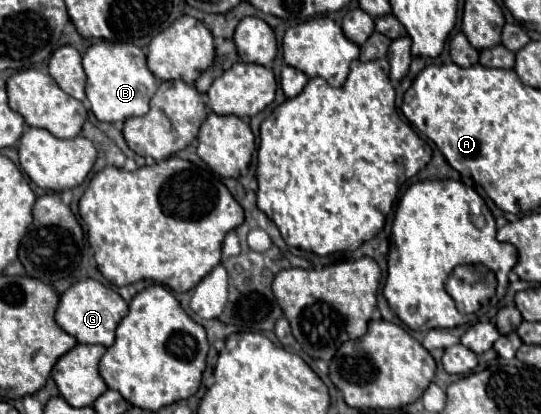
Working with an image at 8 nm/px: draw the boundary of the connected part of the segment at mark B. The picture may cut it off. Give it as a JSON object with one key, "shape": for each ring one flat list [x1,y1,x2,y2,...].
{"shape":[[99,41,83,53,83,69,87,75,85,93,91,103,91,111,99,121,115,123,127,117,145,115,149,99,157,91,157,79,145,65,145,53,133,43]]}

